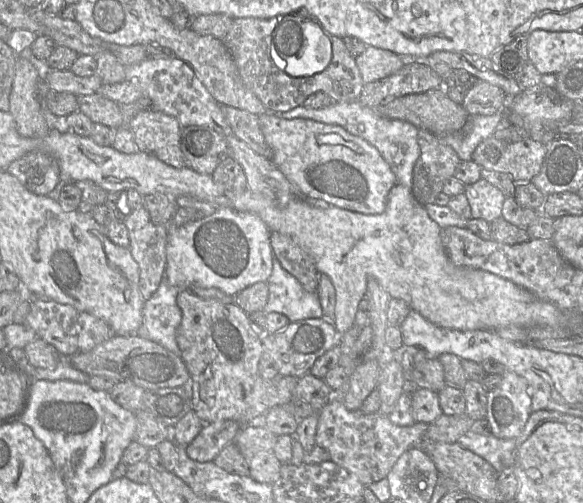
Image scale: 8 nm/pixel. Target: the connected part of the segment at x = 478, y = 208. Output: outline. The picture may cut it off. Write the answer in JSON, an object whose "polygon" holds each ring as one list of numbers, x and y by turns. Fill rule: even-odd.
{"polygon":[[480,178,477,182,465,185,464,194,471,209,471,218,481,218,491,223,502,216,505,195,490,182]]}

